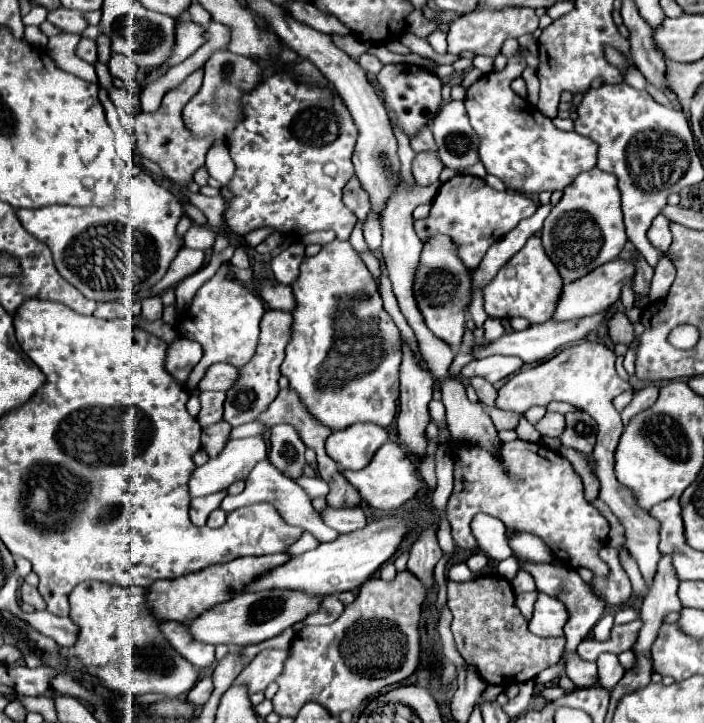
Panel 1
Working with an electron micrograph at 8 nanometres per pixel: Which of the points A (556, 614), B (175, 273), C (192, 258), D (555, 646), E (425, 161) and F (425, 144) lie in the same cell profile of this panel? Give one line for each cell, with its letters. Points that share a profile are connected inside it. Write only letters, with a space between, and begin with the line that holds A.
A
B C
D
E
F

